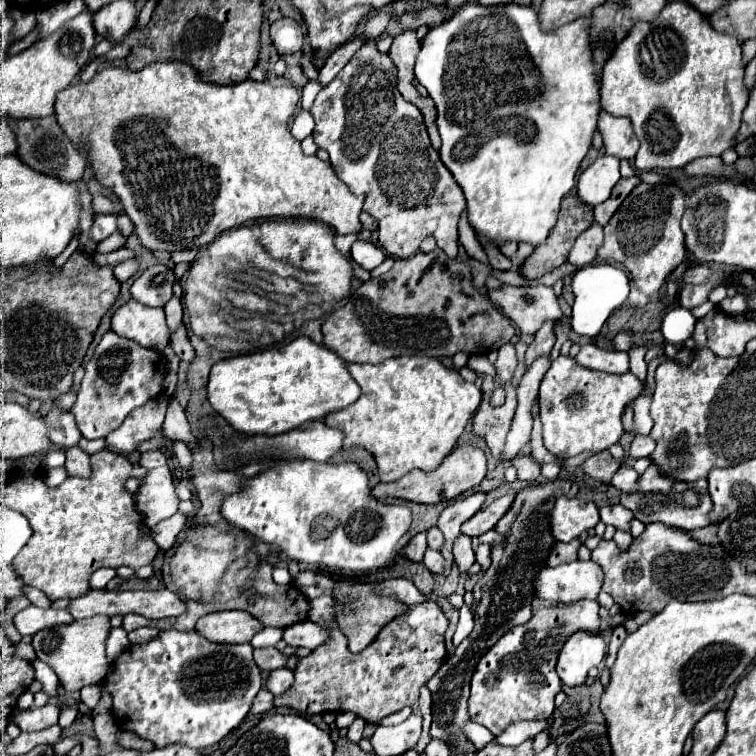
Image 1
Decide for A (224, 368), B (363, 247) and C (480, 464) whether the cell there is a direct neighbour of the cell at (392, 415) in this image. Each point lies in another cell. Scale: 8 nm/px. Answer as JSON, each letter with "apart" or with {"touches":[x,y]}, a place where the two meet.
{"A":{"touches":[353,401]},"B":"apart","C":{"touches":[418,469]}}

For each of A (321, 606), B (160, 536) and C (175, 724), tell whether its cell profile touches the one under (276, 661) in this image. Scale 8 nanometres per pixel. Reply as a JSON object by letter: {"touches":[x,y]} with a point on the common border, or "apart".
{"A":"apart","B":"apart","C":{"touches":[255,661]}}

